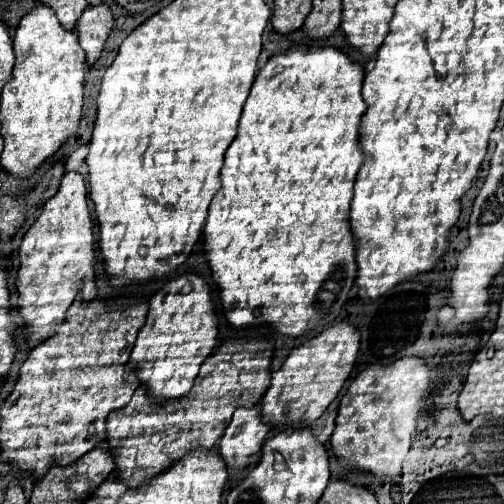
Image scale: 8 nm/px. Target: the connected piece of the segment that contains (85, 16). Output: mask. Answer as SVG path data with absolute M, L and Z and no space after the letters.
M106 3L86 7L82 11L82 15L76 23L76 31L80 37L80 45L86 53L88 65L92 65L100 57L112 27L114 27L114 17L112 17L110 7Z

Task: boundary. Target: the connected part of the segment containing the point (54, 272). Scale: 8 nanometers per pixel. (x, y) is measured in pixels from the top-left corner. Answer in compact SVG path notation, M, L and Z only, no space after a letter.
M68 171L54 197L46 199L40 217L26 231L20 245L20 271L16 277L18 307L28 325L30 347L48 339L64 323L66 311L76 299L84 281L94 275L96 239L90 215L88 189L80 173Z

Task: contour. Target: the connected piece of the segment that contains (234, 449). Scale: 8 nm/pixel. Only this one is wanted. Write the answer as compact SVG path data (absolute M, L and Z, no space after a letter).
M258 405L254 407L238 407L232 415L232 421L228 423L224 437L220 439L220 455L224 457L228 465L228 473L242 471L246 465L250 465L260 451L266 435L270 431L270 425L264 423Z

